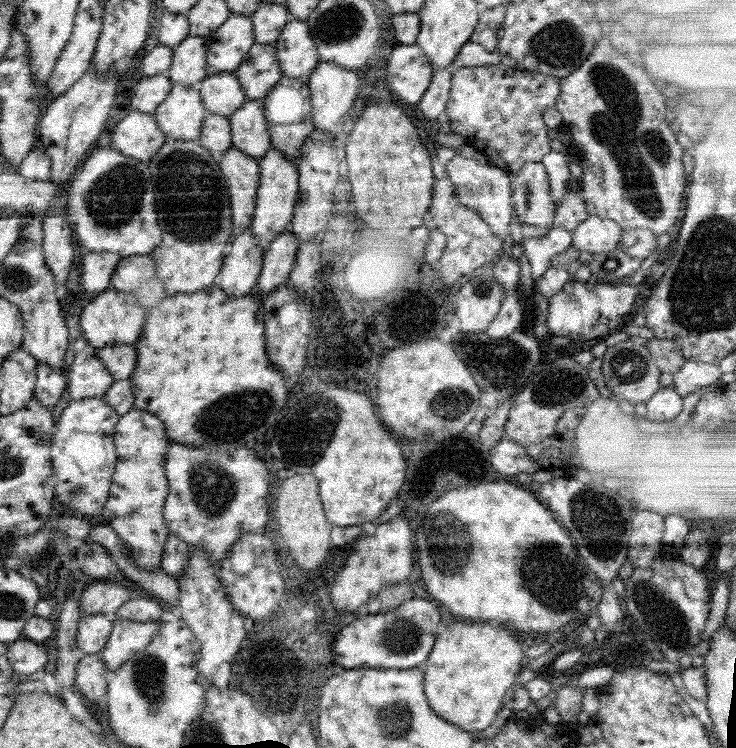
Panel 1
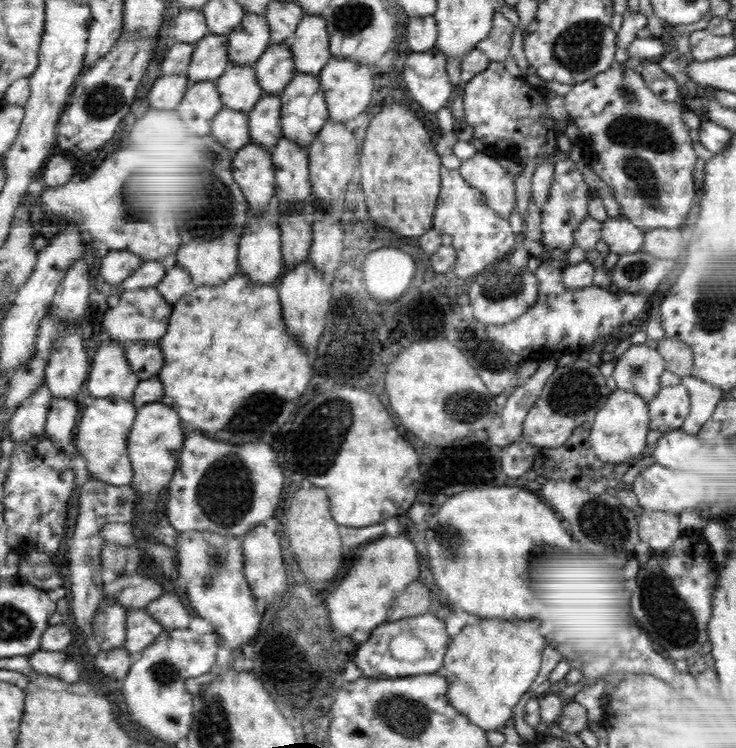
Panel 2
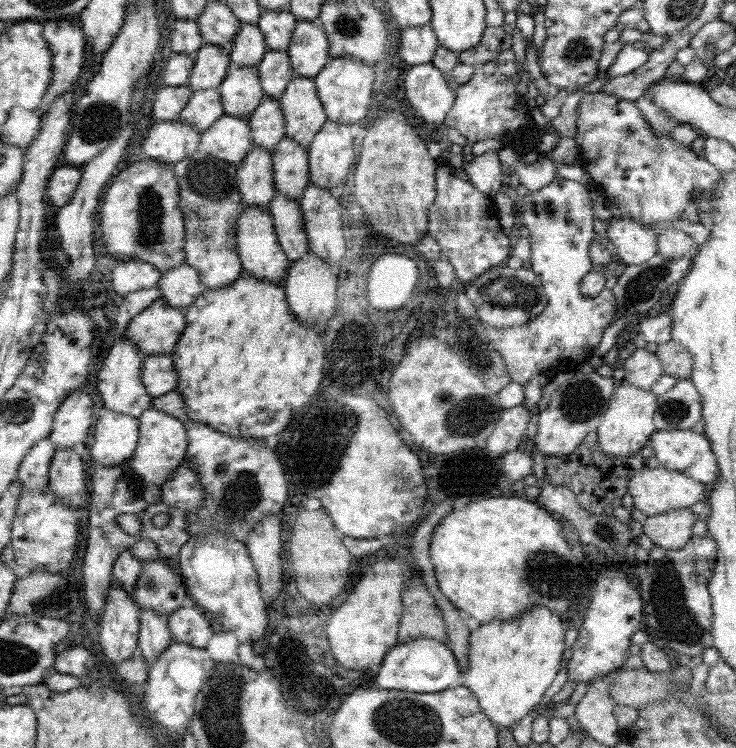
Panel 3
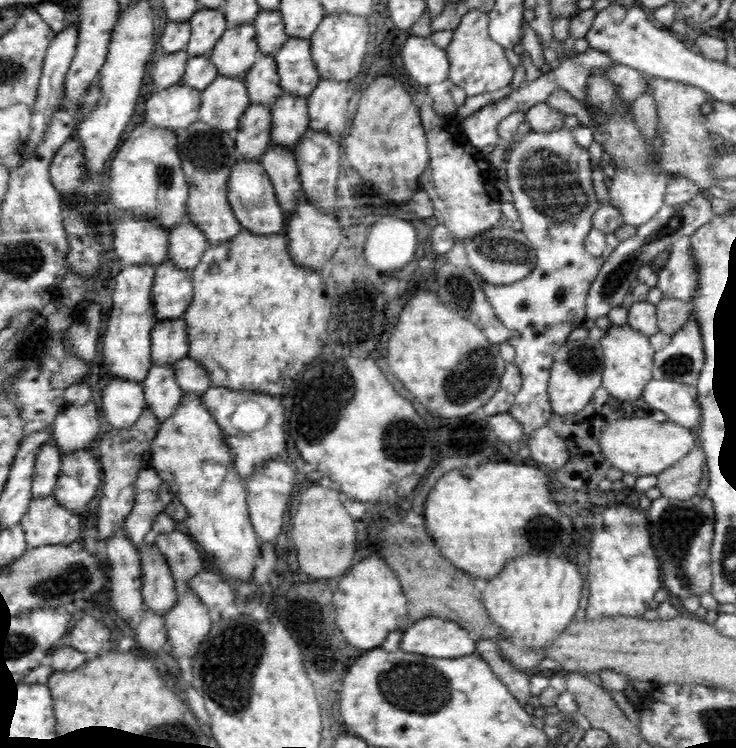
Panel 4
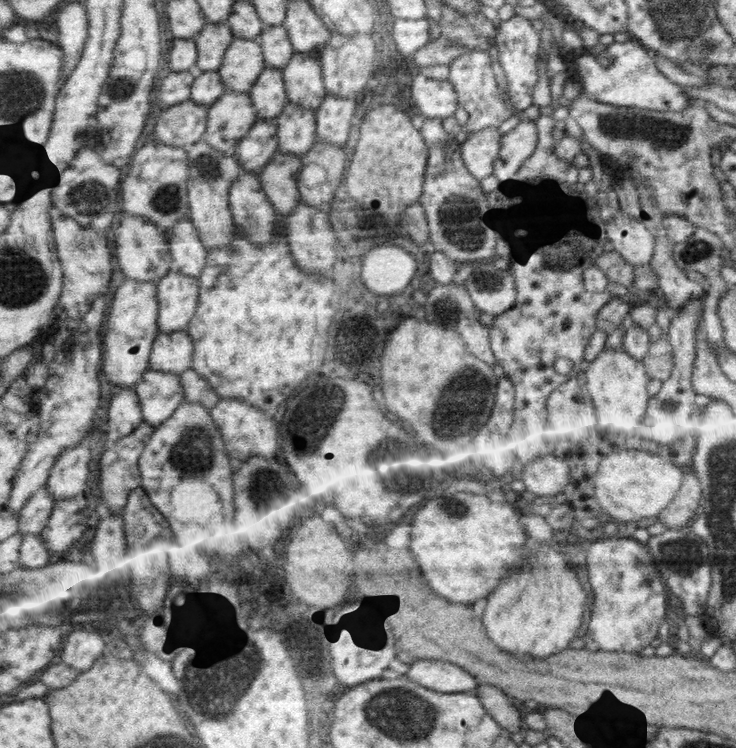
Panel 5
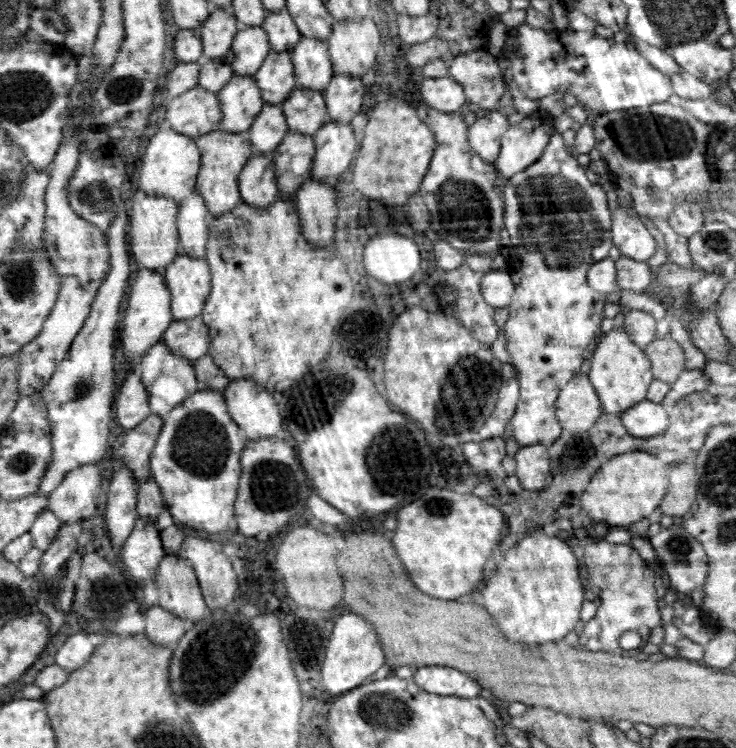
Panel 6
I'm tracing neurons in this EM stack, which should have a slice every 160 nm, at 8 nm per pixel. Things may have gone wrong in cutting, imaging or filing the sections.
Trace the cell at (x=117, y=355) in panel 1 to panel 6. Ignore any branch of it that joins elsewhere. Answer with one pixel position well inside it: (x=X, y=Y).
(x=189, y=337)

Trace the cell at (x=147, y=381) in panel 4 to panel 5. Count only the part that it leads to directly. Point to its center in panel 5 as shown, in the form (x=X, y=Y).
(x=161, y=394)

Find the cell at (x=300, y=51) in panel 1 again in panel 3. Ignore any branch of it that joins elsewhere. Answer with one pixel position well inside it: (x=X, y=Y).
(x=309, y=48)

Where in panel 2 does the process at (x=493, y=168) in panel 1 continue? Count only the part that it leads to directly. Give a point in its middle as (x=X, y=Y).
(x=481, y=172)

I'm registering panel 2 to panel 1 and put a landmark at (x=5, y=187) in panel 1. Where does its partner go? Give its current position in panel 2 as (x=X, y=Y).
(x=19, y=195)

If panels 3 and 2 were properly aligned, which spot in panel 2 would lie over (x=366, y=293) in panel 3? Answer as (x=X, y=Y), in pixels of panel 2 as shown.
(x=365, y=277)

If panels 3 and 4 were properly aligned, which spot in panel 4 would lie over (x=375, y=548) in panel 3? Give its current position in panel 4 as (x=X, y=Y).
(x=382, y=517)

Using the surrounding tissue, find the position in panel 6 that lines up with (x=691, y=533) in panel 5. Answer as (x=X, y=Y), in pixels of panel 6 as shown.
(x=686, y=534)

